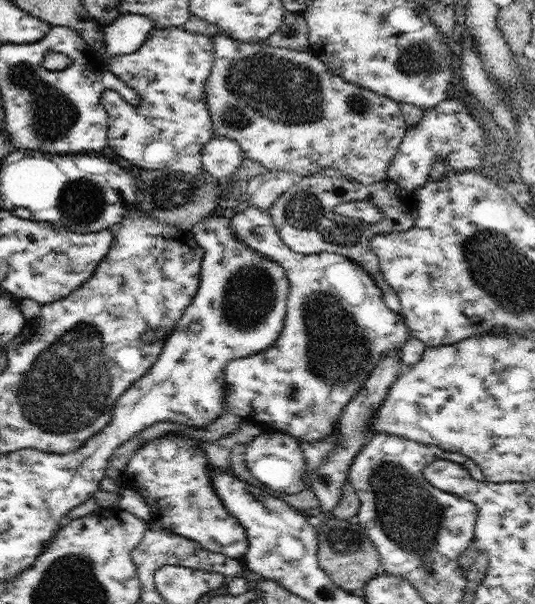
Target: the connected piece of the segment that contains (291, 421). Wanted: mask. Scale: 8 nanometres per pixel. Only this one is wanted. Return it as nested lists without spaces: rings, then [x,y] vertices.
[[[249,206],[232,218],[236,238],[248,248],[280,263],[290,282],[287,312],[280,337],[266,350],[247,358],[233,359],[224,366],[227,395],[226,413],[240,415],[246,423],[263,429],[279,429],[304,441],[318,441],[328,437],[339,425],[344,407],[364,387],[374,368],[392,350],[402,350],[412,337],[400,313],[392,311],[384,301],[382,290],[345,255],[322,252],[310,255],[296,253],[280,239],[268,212]]]

